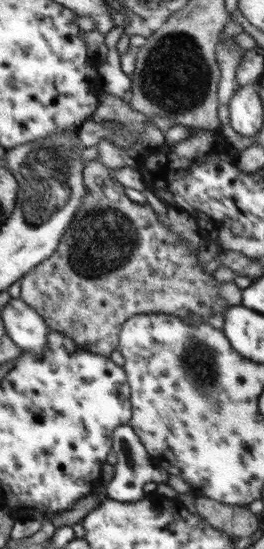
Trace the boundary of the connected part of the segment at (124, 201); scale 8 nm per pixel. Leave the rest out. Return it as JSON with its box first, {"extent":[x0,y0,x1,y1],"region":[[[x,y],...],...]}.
{"extent":[20,159,230,357],"region":[[[97,159],[86,164],[83,183],[87,187],[83,204],[72,218],[57,250],[20,278],[20,299],[43,317],[50,330],[71,338],[83,350],[110,357],[119,346],[124,322],[135,315],[167,312],[179,318],[206,322],[213,314],[225,314],[230,306],[219,293],[221,283],[213,274],[203,271],[204,265],[199,264],[197,253],[189,249],[189,241],[162,224],[148,202],[133,202],[125,194],[124,186],[110,176]]]}

